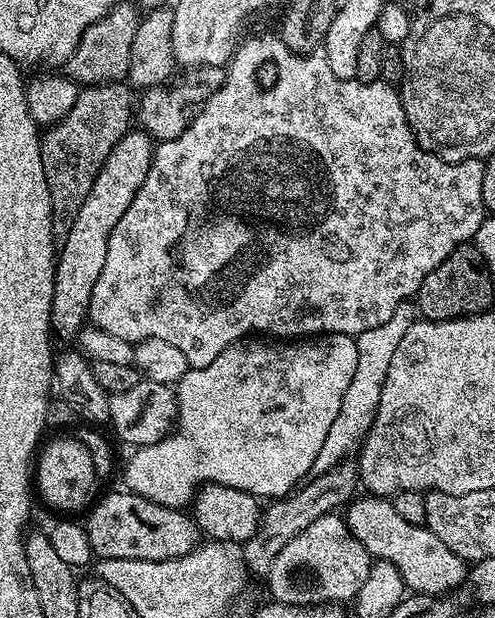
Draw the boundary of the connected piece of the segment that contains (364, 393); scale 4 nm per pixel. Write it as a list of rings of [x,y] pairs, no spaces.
[[[405,306],[398,307],[384,325],[376,325],[376,329],[368,329],[356,337],[356,373],[352,377],[352,385],[344,393],[344,401],[340,405],[340,413],[336,413],[336,421],[332,421],[332,429],[328,429],[328,437],[324,437],[324,446],[312,465],[310,475],[322,475],[337,463],[343,462],[350,450],[361,444],[380,405],[380,393],[384,389],[384,377],[388,377],[388,365],[392,365],[392,357],[396,353],[396,345],[400,345],[400,337],[408,333],[411,320],[406,319]]]

